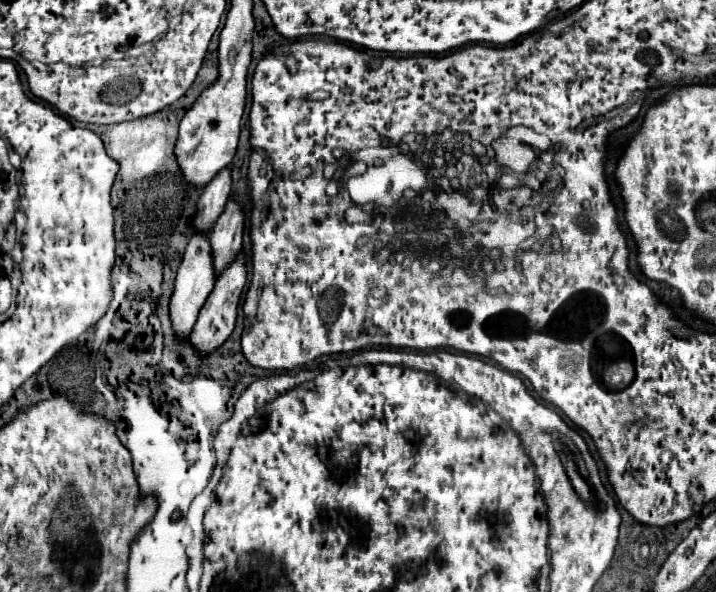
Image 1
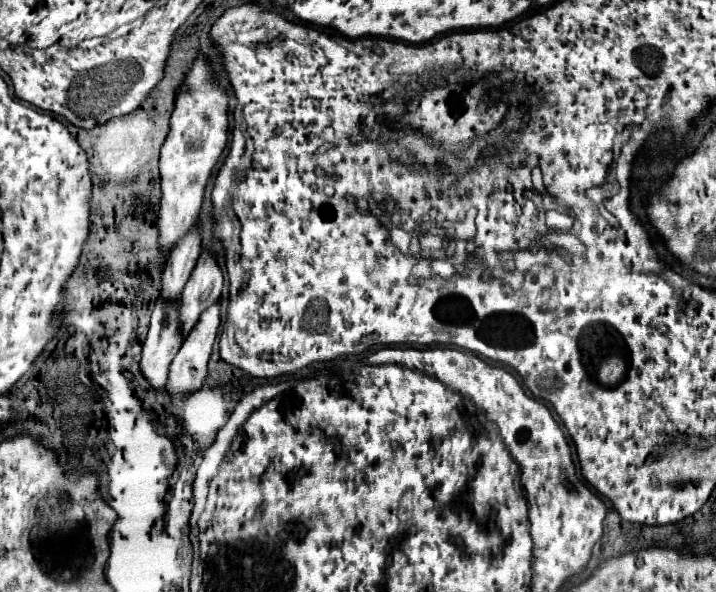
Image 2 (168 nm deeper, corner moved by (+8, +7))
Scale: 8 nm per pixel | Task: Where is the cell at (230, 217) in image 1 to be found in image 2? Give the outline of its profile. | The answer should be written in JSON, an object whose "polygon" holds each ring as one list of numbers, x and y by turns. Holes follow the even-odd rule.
{"polygon":[[202,249,180,299,182,337,188,335,188,329,192,329,202,309,212,305,212,301,218,301,222,293,222,283,224,283,224,275,216,261,216,255,210,249]]}

